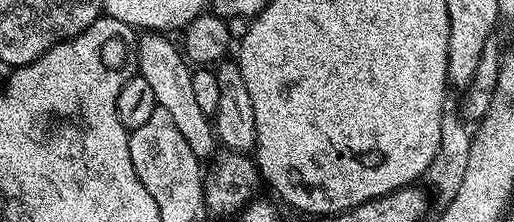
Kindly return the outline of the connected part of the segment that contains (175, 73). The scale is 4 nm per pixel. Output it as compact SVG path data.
M143 33L138 36L133 52L133 63L137 68L137 74L145 77L146 83L153 89L156 107L165 109L185 137L189 149L201 161L207 161L216 154L217 138L213 130L212 120L201 108L197 106L193 90L192 64L188 63L182 50L177 46L176 40L163 33Z

